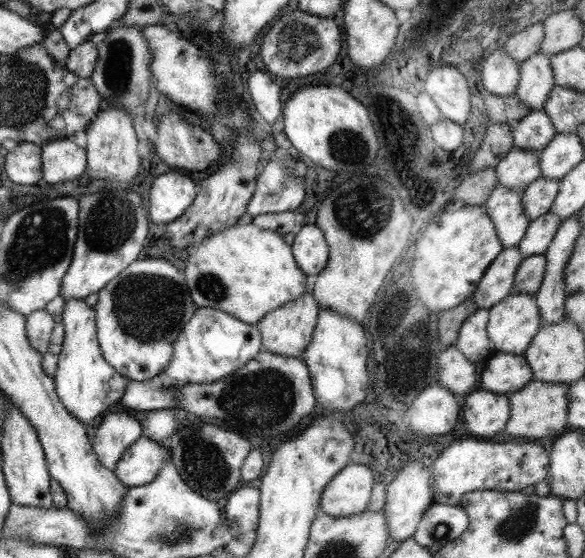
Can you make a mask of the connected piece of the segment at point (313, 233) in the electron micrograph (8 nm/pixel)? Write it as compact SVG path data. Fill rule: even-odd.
M301 223L290 248L296 266L305 275L317 275L328 262L328 245L315 225Z

